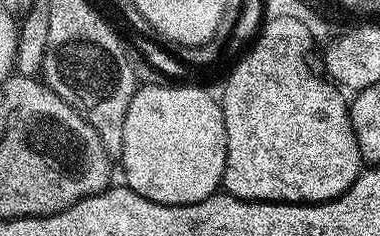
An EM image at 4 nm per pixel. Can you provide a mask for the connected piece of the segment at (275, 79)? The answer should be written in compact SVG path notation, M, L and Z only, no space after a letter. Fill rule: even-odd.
M279 20L279 24L270 24L267 26L267 32L259 29L253 43L246 49L247 53L242 57L243 68L235 76L231 76L222 85L223 96L221 95L221 107L223 109L223 117L225 118L225 134L227 135L227 157L225 158L225 170L223 171L223 183L222 187L226 189L230 195L238 198L240 202L270 202L273 204L325 204L328 202L334 202L338 196L344 196L346 192L351 189L353 182L359 179L359 173L361 171L361 157L359 155L359 147L357 146L357 138L355 137L355 131L351 125L351 113L349 111L349 100L348 97L343 97L344 93L340 91L338 87L330 79L318 76L316 69L311 67L310 64L304 63L301 60L302 56L307 56L310 50L313 49L313 40L309 37L304 36L304 31L299 29L299 23L297 21L287 22L286 20Z

